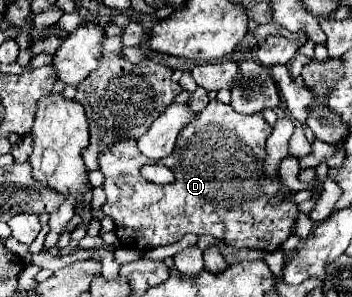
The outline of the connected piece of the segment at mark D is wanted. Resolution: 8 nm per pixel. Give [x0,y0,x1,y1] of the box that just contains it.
[99,99,299,251]

